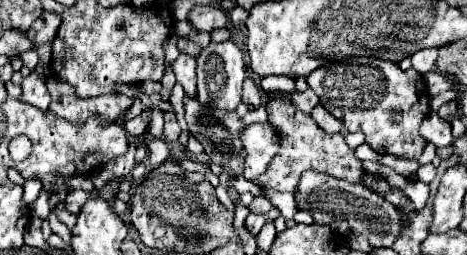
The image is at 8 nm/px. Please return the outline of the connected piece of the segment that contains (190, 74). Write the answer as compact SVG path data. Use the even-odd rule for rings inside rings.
M180 55L174 63L172 63L176 81L184 87L184 93L188 97L196 97L196 59L190 55Z

